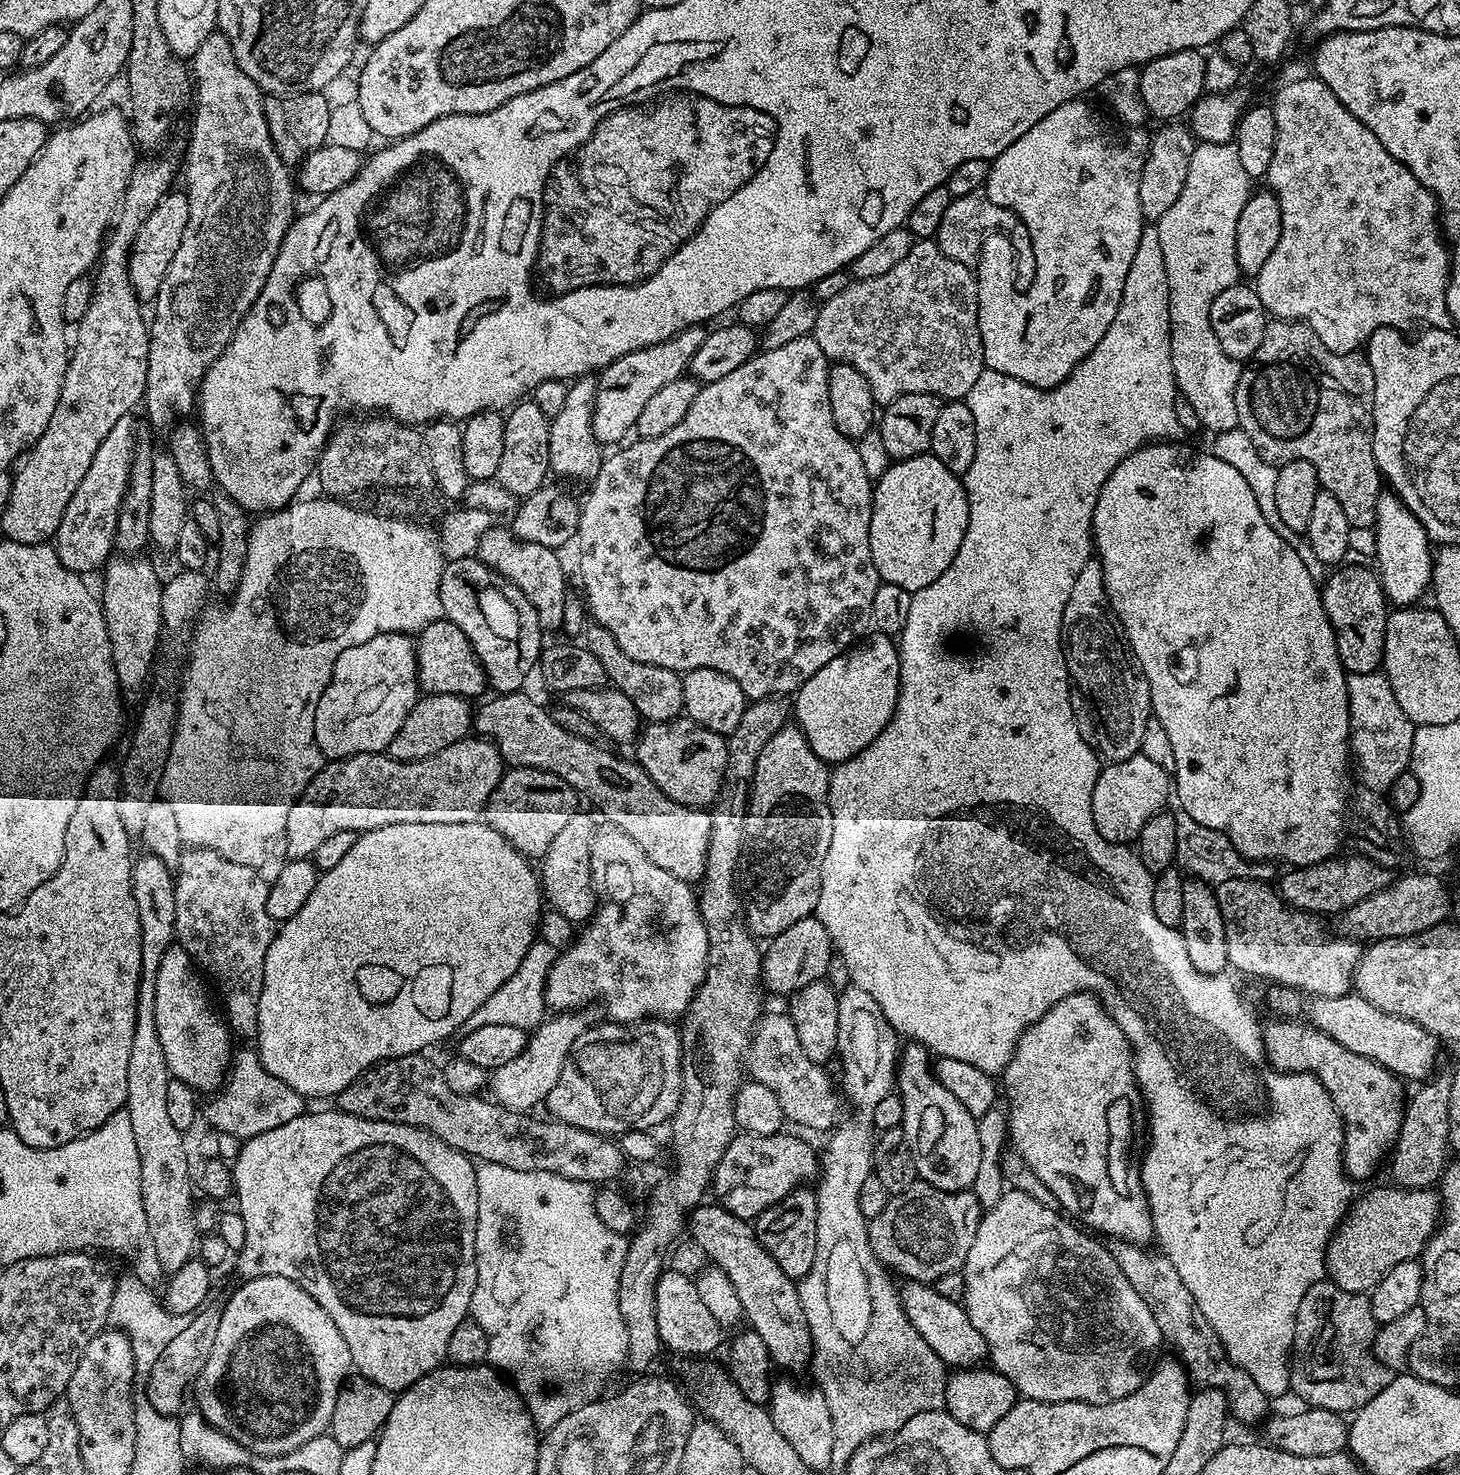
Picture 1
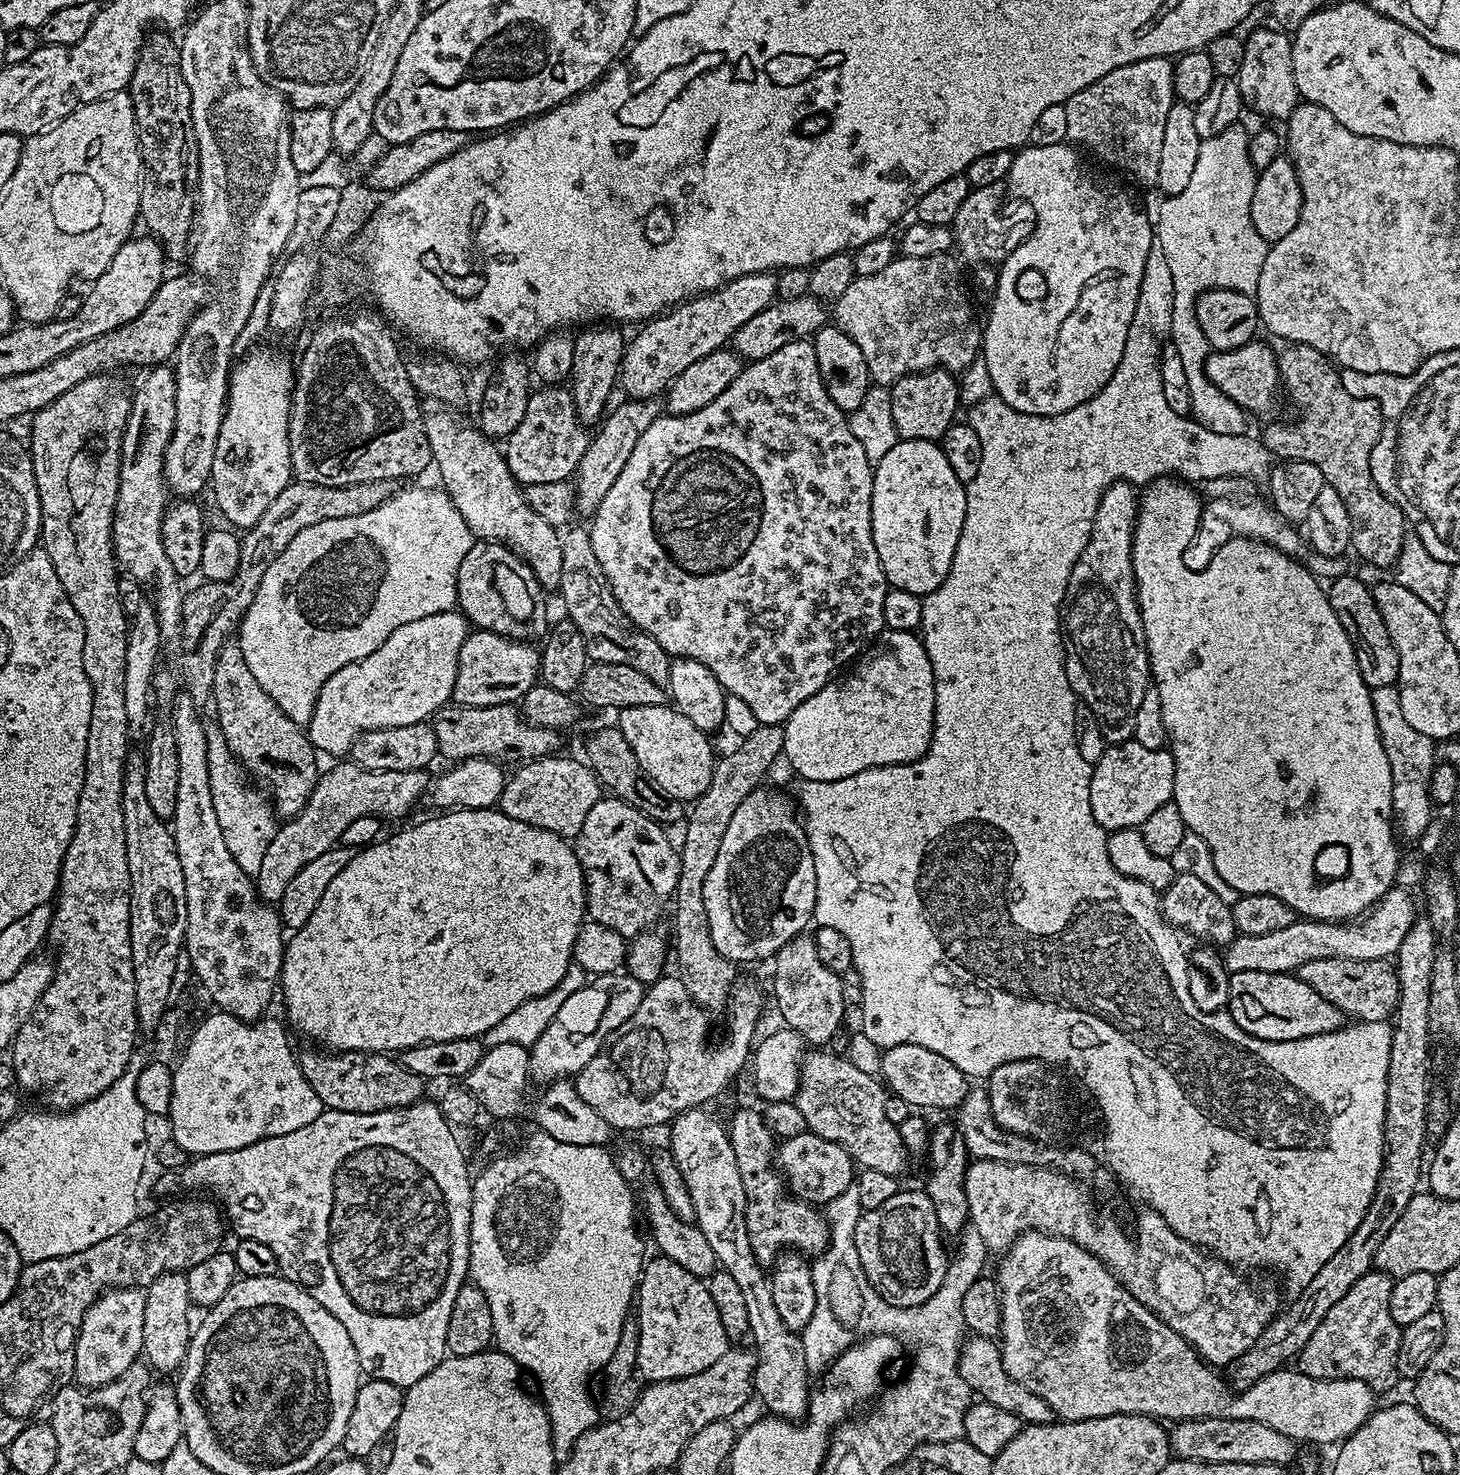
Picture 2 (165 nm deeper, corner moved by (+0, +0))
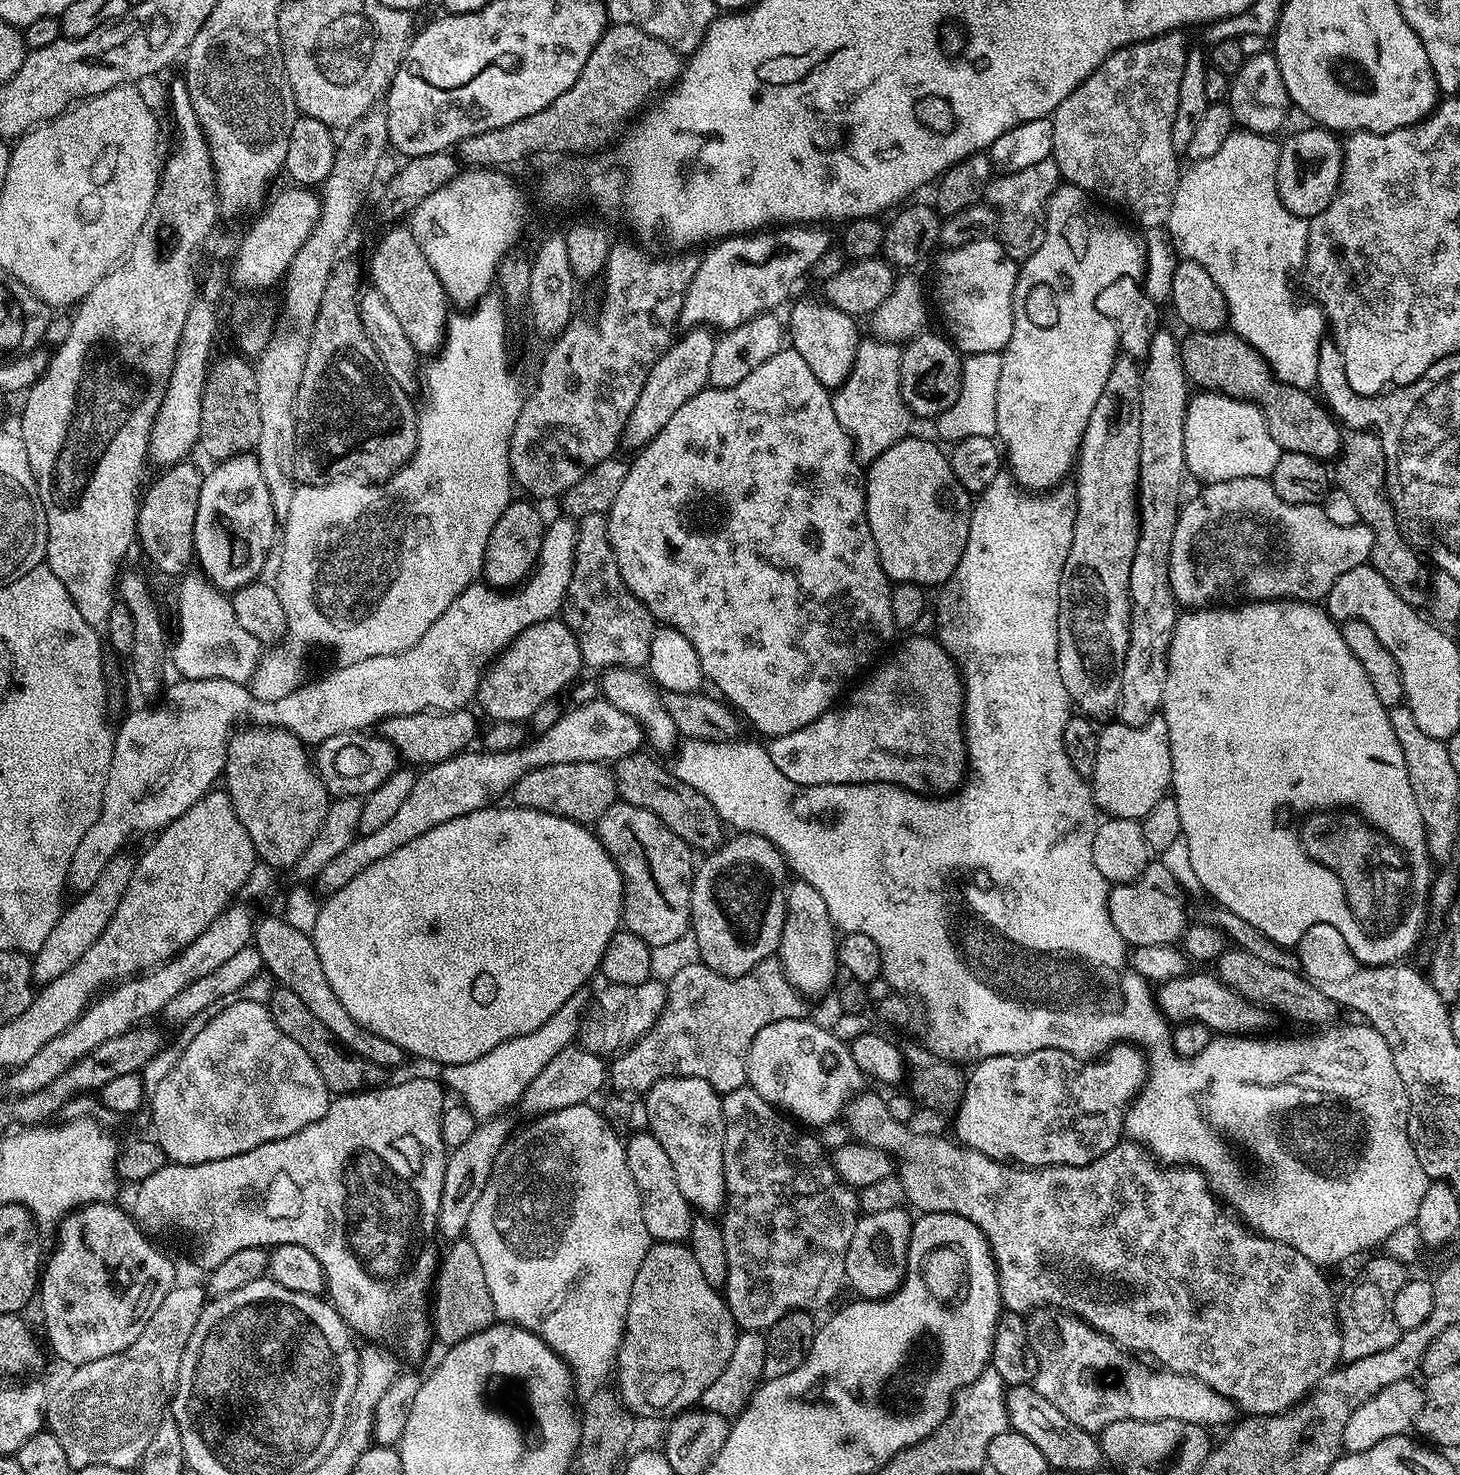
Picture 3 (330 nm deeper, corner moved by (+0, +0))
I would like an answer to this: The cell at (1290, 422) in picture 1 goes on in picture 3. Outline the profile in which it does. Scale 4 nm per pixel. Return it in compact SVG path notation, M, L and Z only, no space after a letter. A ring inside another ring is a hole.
M1355 430L1343 437L1342 454L1334 460L1335 487L1346 490L1360 515L1360 523L1367 526L1374 534L1372 547L1373 568L1394 586L1394 590L1413 608L1420 610L1430 600L1430 572L1424 569L1422 561L1416 557L1416 552L1404 541L1400 533L1401 521L1396 515L1392 500L1388 496L1386 487L1386 458L1382 450L1380 437L1372 430ZM1336 464L1336 468L1335 468Z

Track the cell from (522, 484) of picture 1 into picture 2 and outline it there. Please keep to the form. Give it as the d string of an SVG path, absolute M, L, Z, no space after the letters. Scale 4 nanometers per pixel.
M564 386L537 387L531 393L522 422L506 437L508 468L521 485L562 482L575 477L589 439L589 429L576 416L571 391Z

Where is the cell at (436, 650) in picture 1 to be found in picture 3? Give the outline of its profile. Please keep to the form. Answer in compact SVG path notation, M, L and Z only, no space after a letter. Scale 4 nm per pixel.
M553 618L543 620L518 634L510 647L505 648L491 664L484 670L484 677L480 680L480 688L476 691L475 703L480 704L479 711L489 717L489 721L515 720L517 722L531 721L532 715L548 700L555 700L561 694L564 687L577 683L580 668L585 667L584 659L578 648L578 642L574 634L566 627L563 619Z

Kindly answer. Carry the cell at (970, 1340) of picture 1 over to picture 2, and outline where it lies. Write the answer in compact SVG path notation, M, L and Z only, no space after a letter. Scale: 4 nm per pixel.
M977 1335L967 1337L961 1344L957 1364L962 1378L965 1378L966 1384L981 1401L998 1406L1002 1410L1015 1412L1023 1423L1048 1424L1055 1419L1055 1412L1048 1403L1027 1390L1020 1382L1015 1382L1006 1371L1001 1360L999 1345L991 1337Z

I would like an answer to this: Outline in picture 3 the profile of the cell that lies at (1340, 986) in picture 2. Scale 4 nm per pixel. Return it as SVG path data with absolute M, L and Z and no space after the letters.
M1229 947L1216 957L1214 967L1216 967L1215 975L1238 995L1245 996L1251 1004L1258 1004L1273 1013L1281 1012L1282 1015L1289 1016L1300 1024L1326 1026L1332 1022L1330 1020L1334 1019L1338 1012L1337 1004L1330 998L1326 998L1326 994L1322 994L1322 990L1318 990L1318 987L1295 967L1284 968L1283 963L1271 964L1248 953L1246 949Z

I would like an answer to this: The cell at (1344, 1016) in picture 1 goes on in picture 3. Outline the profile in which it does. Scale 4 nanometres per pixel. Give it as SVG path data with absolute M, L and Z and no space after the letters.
M1194 972L1165 980L1155 989L1156 1007L1164 1013L1165 1020L1205 1024L1216 1034L1256 1034L1259 1028L1267 1026L1269 1009L1251 1004L1245 996L1238 995L1215 974L1207 976L1204 972Z

